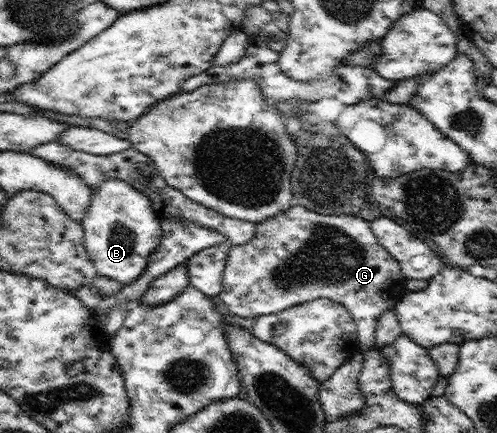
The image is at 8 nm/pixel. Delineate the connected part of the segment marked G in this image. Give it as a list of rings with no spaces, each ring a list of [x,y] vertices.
[[[297,202],[275,217],[256,223],[255,235],[248,243],[230,246],[222,280],[219,298],[233,314],[254,320],[317,298],[328,298],[342,304],[356,323],[359,351],[363,353],[376,345],[375,334],[382,313],[394,309],[407,291],[401,267],[385,247],[379,245],[369,221],[347,214],[321,215]]]

